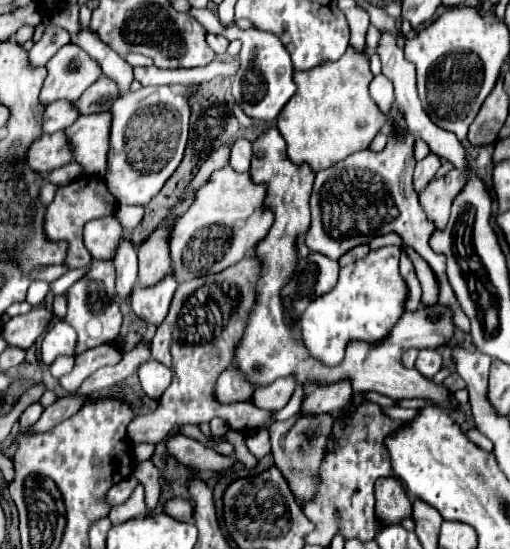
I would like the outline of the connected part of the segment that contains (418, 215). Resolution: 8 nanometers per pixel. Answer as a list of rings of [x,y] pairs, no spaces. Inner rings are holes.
[[[390,114],[388,144],[382,152],[374,152],[366,148],[340,160],[338,164],[326,170],[320,170],[314,180],[314,190],[310,198],[312,222],[304,234],[304,242],[310,250],[326,254],[332,260],[338,260],[350,248],[358,244],[368,244],[372,236],[398,232],[404,246],[416,250],[436,272],[440,280],[438,302],[448,304],[450,308],[456,308],[456,326],[468,332],[468,318],[456,304],[456,296],[444,276],[444,256],[432,252],[428,244],[430,234],[434,232],[434,222],[426,216],[424,208],[420,206],[418,194],[412,186],[412,174],[416,166],[414,140],[416,138],[408,130],[396,126],[396,116]]]

